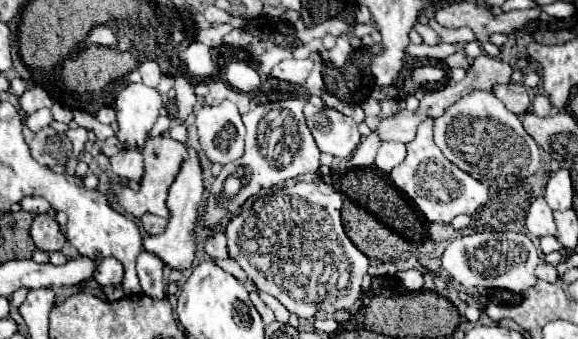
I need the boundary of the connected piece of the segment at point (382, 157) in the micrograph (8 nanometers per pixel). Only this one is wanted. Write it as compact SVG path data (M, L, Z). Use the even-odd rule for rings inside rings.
M385 141L381 143L379 151L377 151L377 159L375 165L389 173L395 165L399 165L405 159L405 145L403 143L395 143L395 141Z

